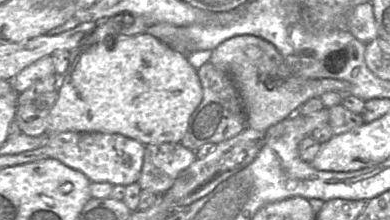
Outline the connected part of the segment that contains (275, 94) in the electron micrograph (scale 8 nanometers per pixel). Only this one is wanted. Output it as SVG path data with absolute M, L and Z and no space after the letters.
M245 35L226 40L212 51L211 62L231 77L245 105L247 128L257 131L266 131L291 117L306 101L325 93L338 93L342 99L351 96L348 82L298 76L272 44L256 36Z

